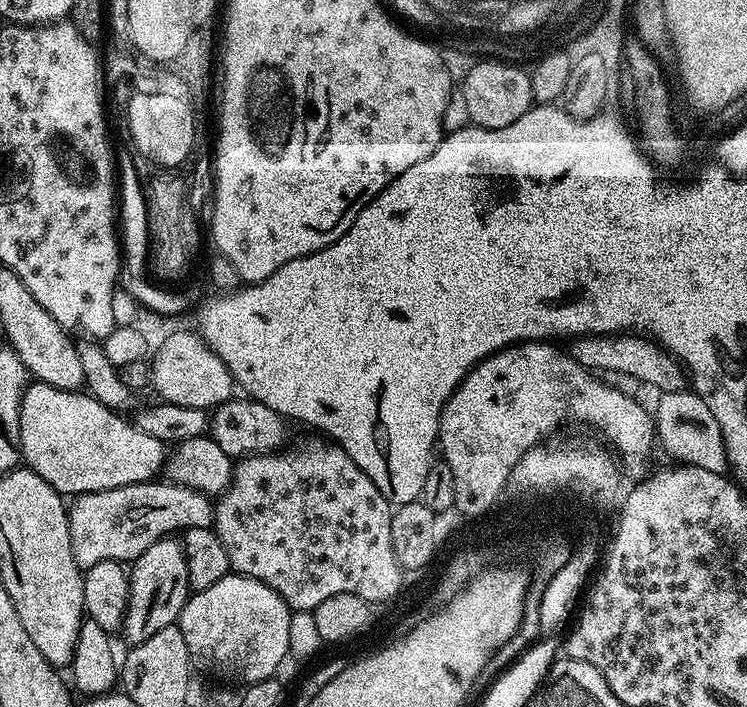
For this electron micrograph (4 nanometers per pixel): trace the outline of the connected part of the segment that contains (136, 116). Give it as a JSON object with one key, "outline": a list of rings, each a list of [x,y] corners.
{"outline":[[[135,92],[125,105],[130,136],[137,155],[150,160],[157,167],[181,167],[196,140],[196,118],[185,97],[170,94]]]}

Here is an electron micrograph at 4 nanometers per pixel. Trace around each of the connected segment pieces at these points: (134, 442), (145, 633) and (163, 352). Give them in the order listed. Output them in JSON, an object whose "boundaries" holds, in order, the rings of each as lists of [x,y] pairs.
{"boundaries":[[[[32,382],[21,398],[19,411],[23,463],[65,497],[155,480],[165,467],[166,445],[161,440],[137,428],[131,419],[123,420],[119,411],[98,402],[87,391],[67,392]]],[[[169,534],[154,542],[154,546],[147,548],[138,559],[131,561],[128,572],[128,609],[122,629],[125,645],[146,642],[150,634],[176,624],[189,595],[188,555],[184,552],[183,543],[175,535]]],[[[176,332],[168,336],[156,348],[152,360],[150,356],[150,388],[156,391],[161,401],[174,406],[194,406],[205,410],[215,409],[217,404],[224,404],[227,400],[233,399],[234,381],[226,362],[214,354],[214,350],[204,340],[204,337],[192,332]]]]}

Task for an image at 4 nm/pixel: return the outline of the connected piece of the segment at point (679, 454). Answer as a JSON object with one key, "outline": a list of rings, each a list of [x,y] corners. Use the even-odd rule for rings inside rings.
{"outline":[[[685,390],[682,392],[665,392],[659,399],[656,408],[654,407],[654,423],[659,447],[664,447],[676,459],[673,461],[680,464],[693,464],[694,466],[702,466],[702,470],[727,473],[729,466],[724,449],[724,435],[718,422],[714,422],[714,414],[710,414],[710,406],[706,406],[703,398],[696,392]]]}

